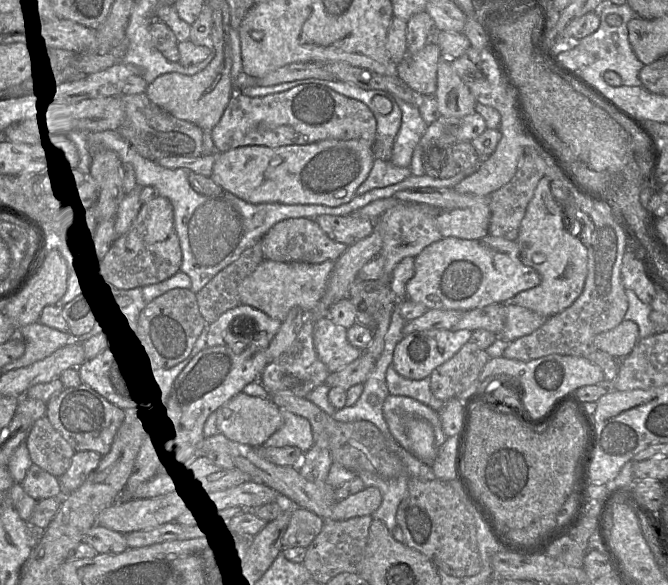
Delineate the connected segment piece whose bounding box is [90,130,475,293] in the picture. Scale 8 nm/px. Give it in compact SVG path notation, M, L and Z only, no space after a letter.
M117 130L94 131L90 133L90 143L92 147L95 147L95 154L99 149L115 152L122 162L130 163L133 166L139 186L153 186L157 188L159 194L169 199L172 203L175 229L179 237L183 255L180 270L190 276L192 282L191 290L195 293L201 290L221 270L236 261L244 250L260 241L270 228L282 220L290 218L315 219L321 215L349 215L375 200L393 197L396 192L407 189L453 189L475 170L474 168L471 171L460 172L447 179L432 178L425 174L422 176L410 175L397 184L372 189L365 194L356 195L349 203L337 207L316 204L251 204L228 191L224 191L217 197L198 193L189 183L188 175L191 172L189 169L169 169L159 165L156 161L144 158Z

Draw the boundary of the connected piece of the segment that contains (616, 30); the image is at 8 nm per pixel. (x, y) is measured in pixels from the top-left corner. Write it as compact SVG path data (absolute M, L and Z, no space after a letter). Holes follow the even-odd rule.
M609 1L602 2L596 10L600 18L599 28L590 36L575 41L572 44L581 46L588 52L592 53L595 60L589 66L586 66L577 72L578 76L594 85L600 92L601 81L604 81L603 74L608 71L615 71L621 76L625 86L642 86L639 78L640 71L645 66L635 55L628 38L628 23L632 19L640 17L629 4L616 5ZM611 14L620 16L622 23L618 26L610 26L607 18Z

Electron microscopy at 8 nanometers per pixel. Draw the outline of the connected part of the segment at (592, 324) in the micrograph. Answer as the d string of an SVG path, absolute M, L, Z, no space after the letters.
M577 192L570 193L576 199L576 219L580 223L578 237L586 247L588 255L583 291L571 306L549 317L537 330L508 343L502 357L522 362L551 354L584 357L601 368L605 382L612 383L618 374L619 362L597 349L593 341L598 334L613 329L626 319L628 302L621 280L626 239L608 202L598 198L590 199Z

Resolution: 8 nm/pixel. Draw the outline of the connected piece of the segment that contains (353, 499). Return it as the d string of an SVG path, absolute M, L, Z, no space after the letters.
M365 487L362 491L337 501L327 520L347 520L353 517L372 515L381 505L382 495L376 487Z

